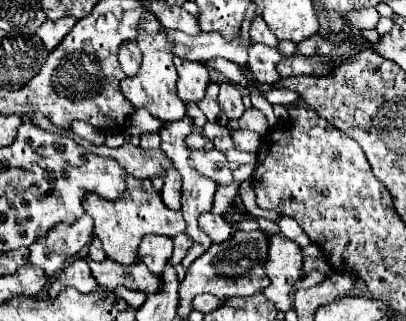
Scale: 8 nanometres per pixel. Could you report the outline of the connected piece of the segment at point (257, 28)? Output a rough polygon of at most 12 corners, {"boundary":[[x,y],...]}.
{"boundary":[[264,19],[252,21],[250,37],[254,43],[276,47],[278,39]]}

